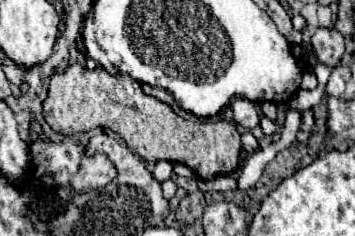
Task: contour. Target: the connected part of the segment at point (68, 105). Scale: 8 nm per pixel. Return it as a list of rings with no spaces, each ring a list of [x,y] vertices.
[[[72,64],[50,80],[48,98],[44,102],[44,118],[54,132],[72,136],[92,128],[108,128],[116,132],[130,150],[148,162],[170,160],[186,164],[196,176],[210,180],[218,174],[232,174],[240,160],[240,132],[234,122],[192,122],[180,118],[168,104],[146,96],[130,76],[112,76],[104,68],[86,70]]]

